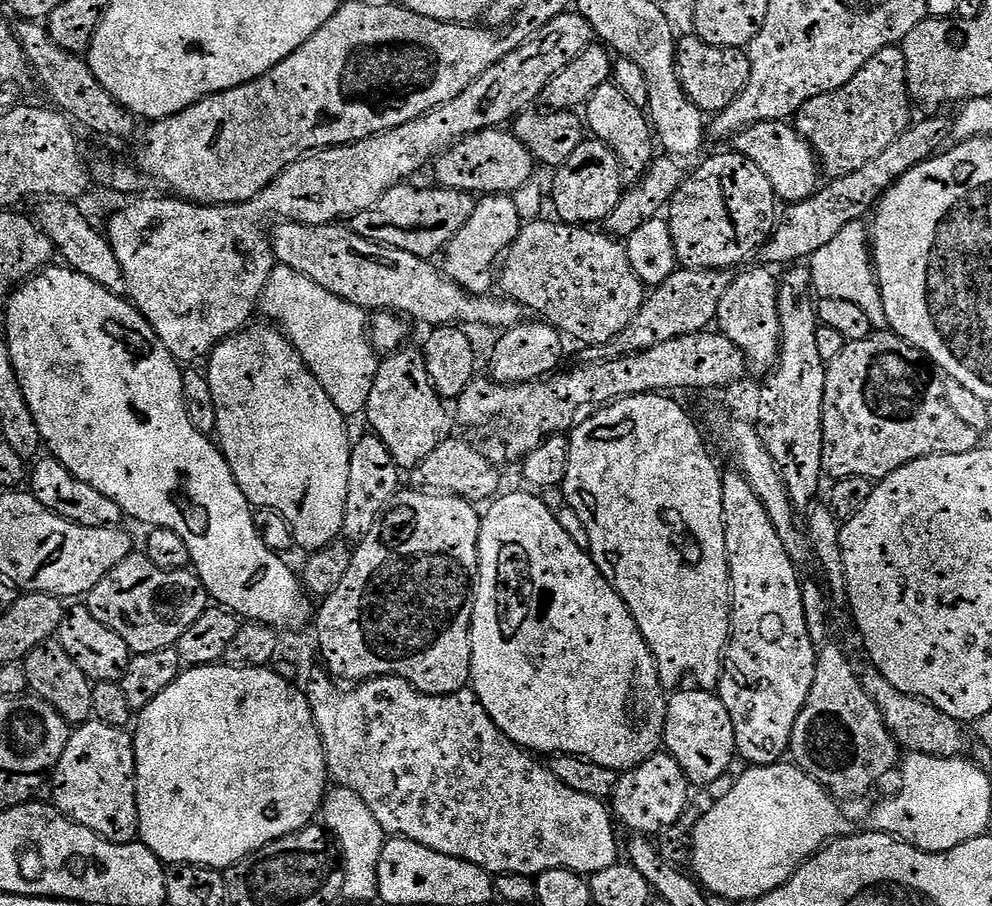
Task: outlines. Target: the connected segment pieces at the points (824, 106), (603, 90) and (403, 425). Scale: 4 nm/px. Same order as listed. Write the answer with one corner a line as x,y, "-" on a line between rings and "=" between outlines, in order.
893,46
883,48
846,86
842,86
837,92
827,92
806,103
796,111
794,117
794,127
796,133
803,138
812,148
819,167
825,177
835,178
854,174
870,162
870,158
878,158
898,134
902,134
908,129
908,125
913,123
913,109
910,107
910,97
908,94
908,71
906,70
906,58
904,57
903,47
=
606,83
598,86
594,94
586,101
588,108
588,120
586,116
586,128
595,139
601,140
620,160
621,169
629,177
639,178
648,170
649,164
654,159
652,153
652,144
654,146
653,127
646,115
645,109
639,108
622,90
616,88
612,83
=
411,346
385,355
379,361
370,390
366,417
371,431
396,459
397,465
411,470
417,467
442,441
445,401
430,382
426,362

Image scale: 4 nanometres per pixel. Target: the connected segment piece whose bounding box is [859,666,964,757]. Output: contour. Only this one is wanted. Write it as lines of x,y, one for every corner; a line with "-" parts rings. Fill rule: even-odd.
865,667
865,672
859,673
860,685
866,689
873,702
878,706
878,710
882,714
882,718
886,722
886,726
890,730
890,734
896,739
897,745
901,749
907,750
909,753
921,752
927,756
960,756
964,748
964,732
961,721
950,718
950,714
942,714
942,710
938,710
938,706
928,704
925,700
920,700
917,696
910,694
902,694
902,690
898,690
894,686
890,686
890,682
886,682
886,678
877,668

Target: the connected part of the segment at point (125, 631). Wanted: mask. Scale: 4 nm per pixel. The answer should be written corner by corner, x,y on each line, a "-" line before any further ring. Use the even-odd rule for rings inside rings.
133,554
94,586
86,603
102,626
114,630
126,642
129,653
154,654
154,650
176,647
182,634
210,607
210,597
195,571
158,570
143,554

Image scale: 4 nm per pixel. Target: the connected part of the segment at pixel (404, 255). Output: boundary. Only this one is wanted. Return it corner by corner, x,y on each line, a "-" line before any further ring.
291,222
277,223
277,228
270,232
273,257
283,267
294,270
322,286
322,290
330,290
338,298
350,302
354,306
376,312
390,312
403,314
405,317
413,316
427,326
469,326
477,324
480,328
496,328
507,330
521,323
521,305
515,300
499,298
495,300
492,294
473,294
457,286
453,280
443,275
439,267
436,268
425,257
415,256
406,250
387,248
385,244
375,244
373,240
362,238
354,234
351,227
340,228
339,223
323,224
315,228
305,224

